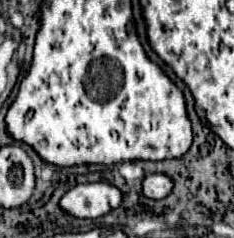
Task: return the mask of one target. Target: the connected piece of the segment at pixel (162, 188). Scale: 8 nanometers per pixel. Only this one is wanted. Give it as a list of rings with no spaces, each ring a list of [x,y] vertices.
[[[152,173],[144,179],[144,195],[150,199],[164,199],[174,187],[174,181],[164,173]]]

